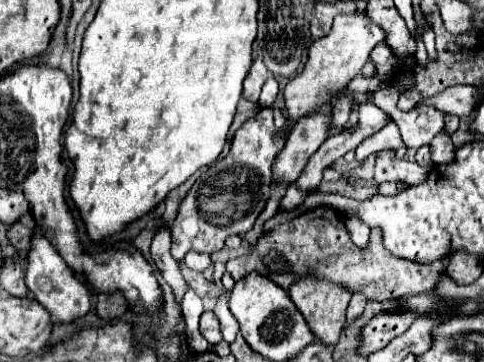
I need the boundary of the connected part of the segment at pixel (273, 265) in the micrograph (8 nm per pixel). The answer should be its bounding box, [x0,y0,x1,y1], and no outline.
[227,206,449,300]

